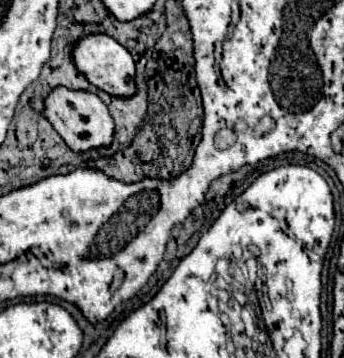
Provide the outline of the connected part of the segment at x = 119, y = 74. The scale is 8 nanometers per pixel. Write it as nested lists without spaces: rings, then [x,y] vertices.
[[[93,33],[81,41],[77,41],[75,49],[75,65],[77,69],[101,91],[109,93],[111,97],[133,97],[137,93],[137,85],[135,85],[135,63],[131,53],[113,37],[105,35],[105,33]]]

